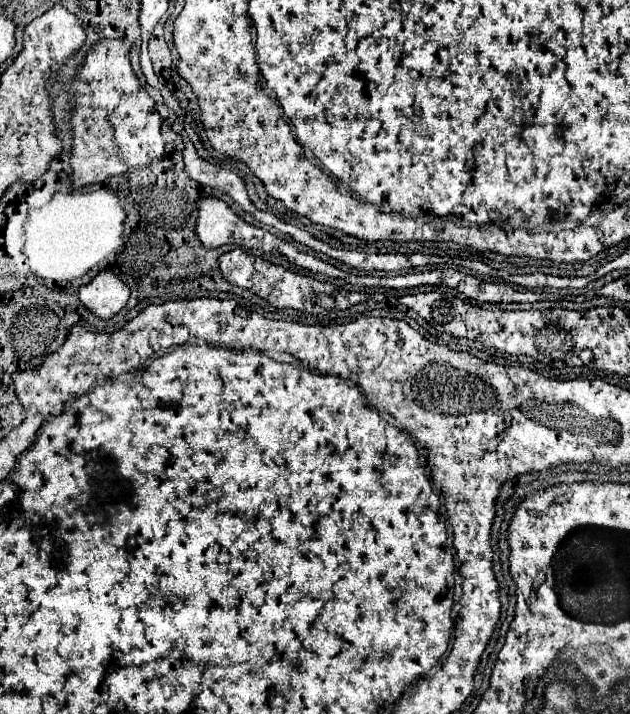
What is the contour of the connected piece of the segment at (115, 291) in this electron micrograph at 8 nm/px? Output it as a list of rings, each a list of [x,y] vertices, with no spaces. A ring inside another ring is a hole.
[[[110,271],[98,273],[88,285],[80,287],[82,305],[100,319],[114,317],[128,303],[130,289]]]

